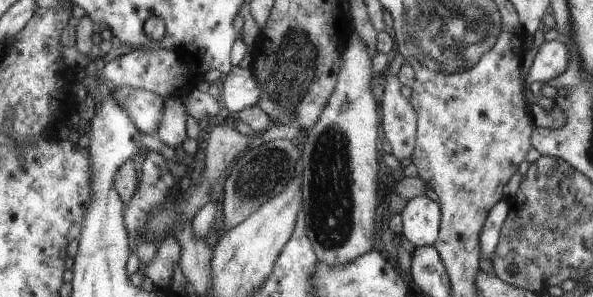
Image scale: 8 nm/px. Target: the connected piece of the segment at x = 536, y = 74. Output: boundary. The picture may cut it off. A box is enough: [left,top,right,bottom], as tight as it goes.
[525,39,569,87]

